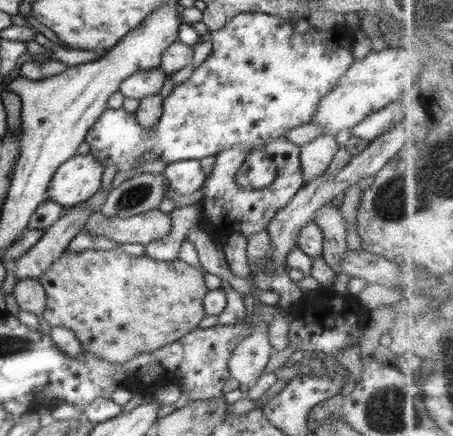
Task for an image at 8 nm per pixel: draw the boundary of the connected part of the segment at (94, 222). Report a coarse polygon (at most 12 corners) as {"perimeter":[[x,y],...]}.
{"perimeter":[[153,209],[120,218],[94,212],[88,232],[120,244],[166,238],[170,215]]}

